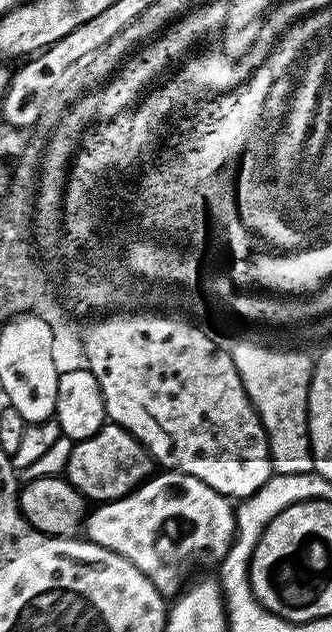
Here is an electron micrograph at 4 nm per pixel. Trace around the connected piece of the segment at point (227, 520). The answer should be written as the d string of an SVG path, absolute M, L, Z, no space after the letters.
M167 469L159 473L121 499L97 502L96 508L87 512L82 531L88 542L126 557L160 595L175 597L199 563L208 567L224 560L234 541L236 508L228 496L190 473Z

